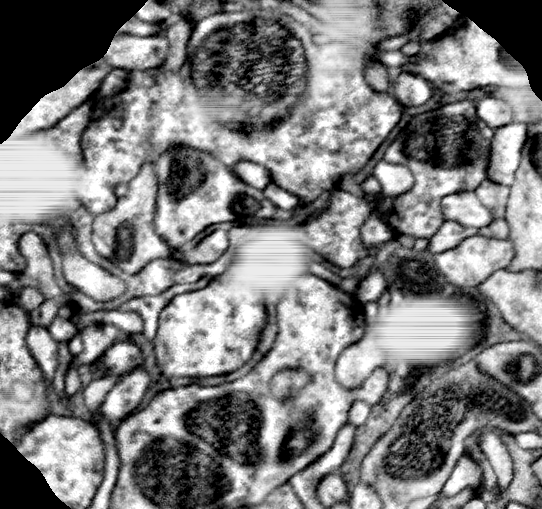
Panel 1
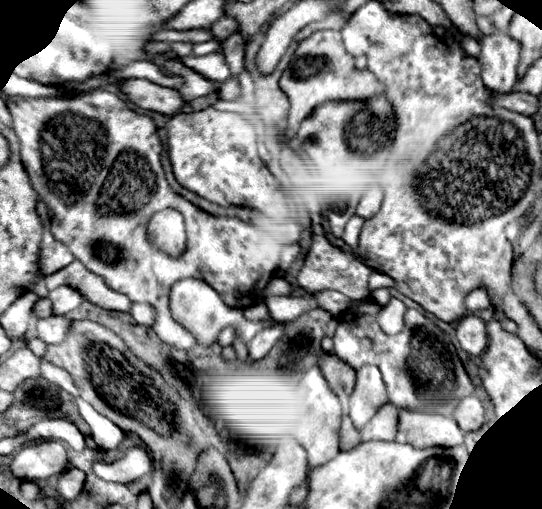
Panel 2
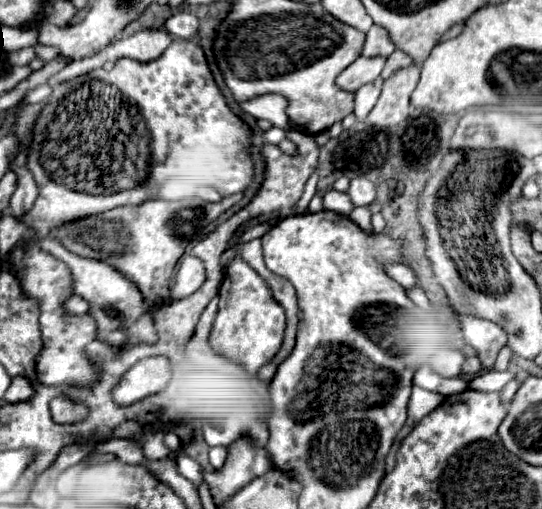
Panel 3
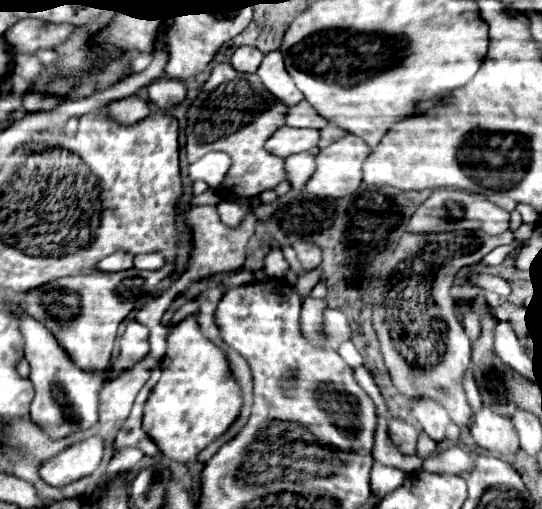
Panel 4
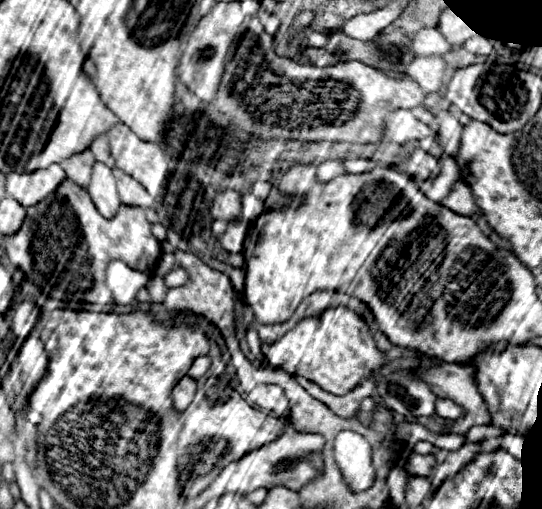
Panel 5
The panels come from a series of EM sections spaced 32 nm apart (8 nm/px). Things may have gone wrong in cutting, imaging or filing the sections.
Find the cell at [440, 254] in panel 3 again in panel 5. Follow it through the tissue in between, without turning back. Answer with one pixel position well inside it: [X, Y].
[341, 104]

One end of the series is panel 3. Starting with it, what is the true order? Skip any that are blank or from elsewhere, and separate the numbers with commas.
3, 5, 4, 1, 2

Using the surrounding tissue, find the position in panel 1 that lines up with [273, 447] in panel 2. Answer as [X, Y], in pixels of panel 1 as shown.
[483, 300]

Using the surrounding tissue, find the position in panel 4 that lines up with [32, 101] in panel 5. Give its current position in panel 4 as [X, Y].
[364, 64]

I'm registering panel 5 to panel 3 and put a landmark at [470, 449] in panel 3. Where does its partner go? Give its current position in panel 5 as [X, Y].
[518, 164]

